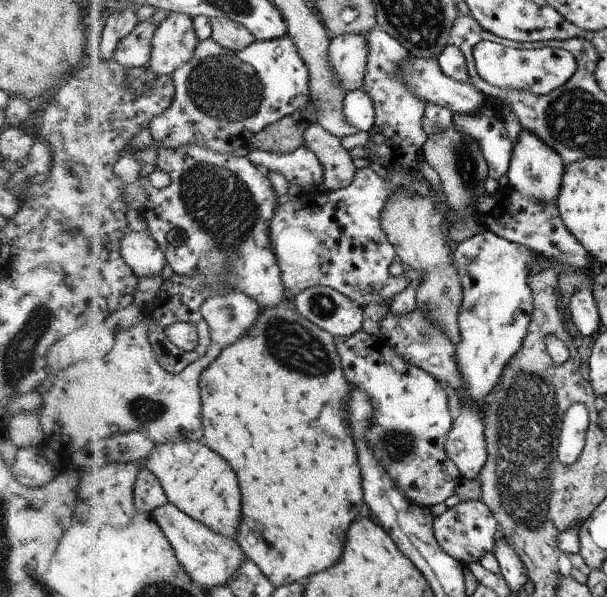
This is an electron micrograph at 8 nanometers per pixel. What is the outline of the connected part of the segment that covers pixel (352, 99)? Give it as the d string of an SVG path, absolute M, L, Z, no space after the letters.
M354 89L344 99L344 117L354 129L370 131L375 124L375 109L370 95L364 89Z

